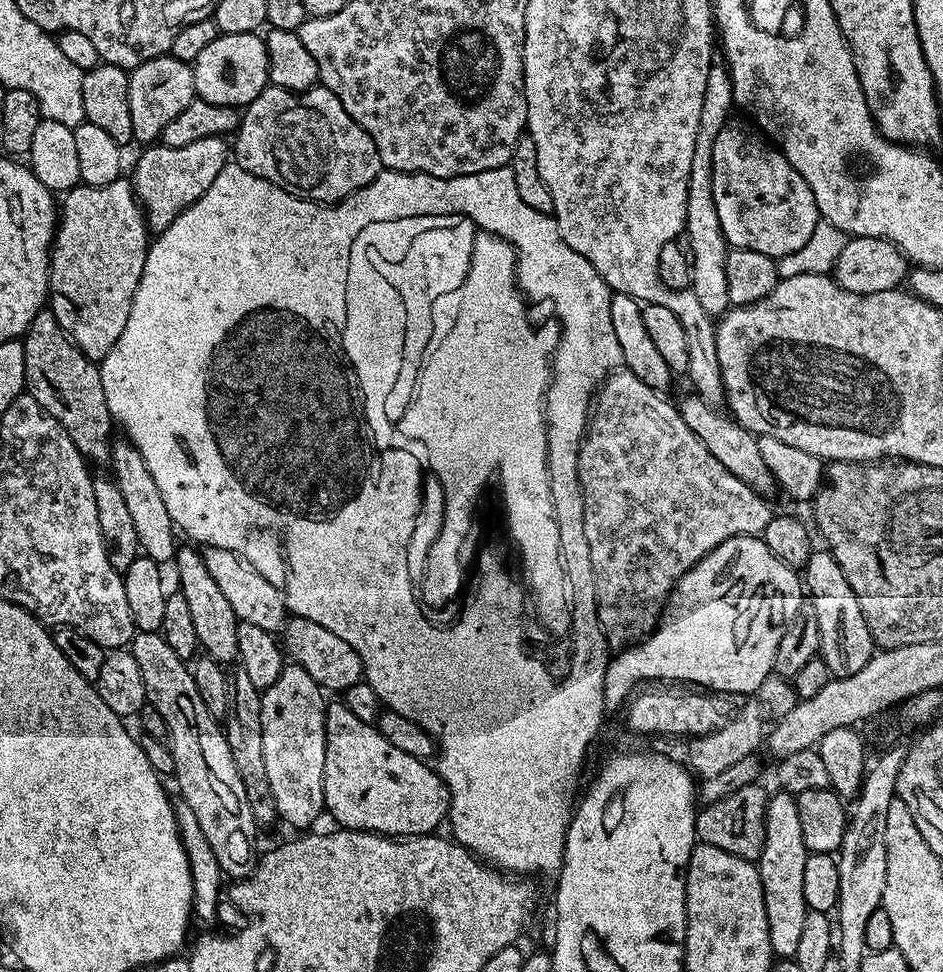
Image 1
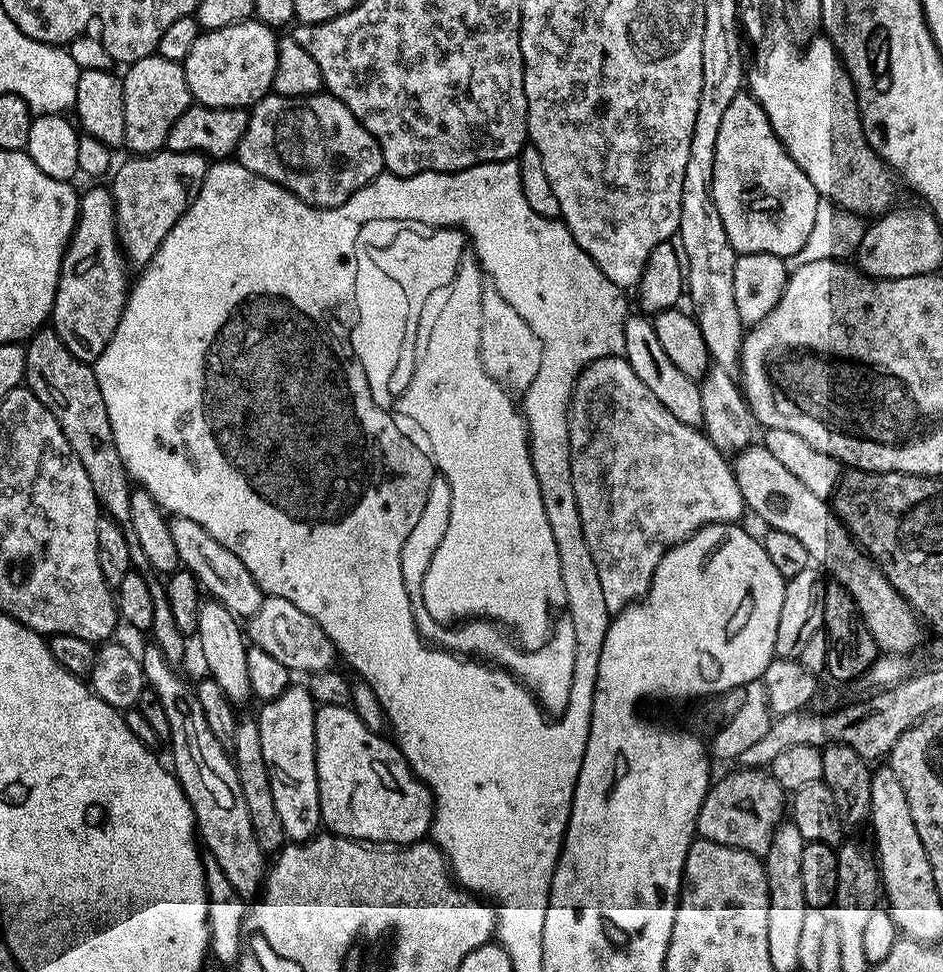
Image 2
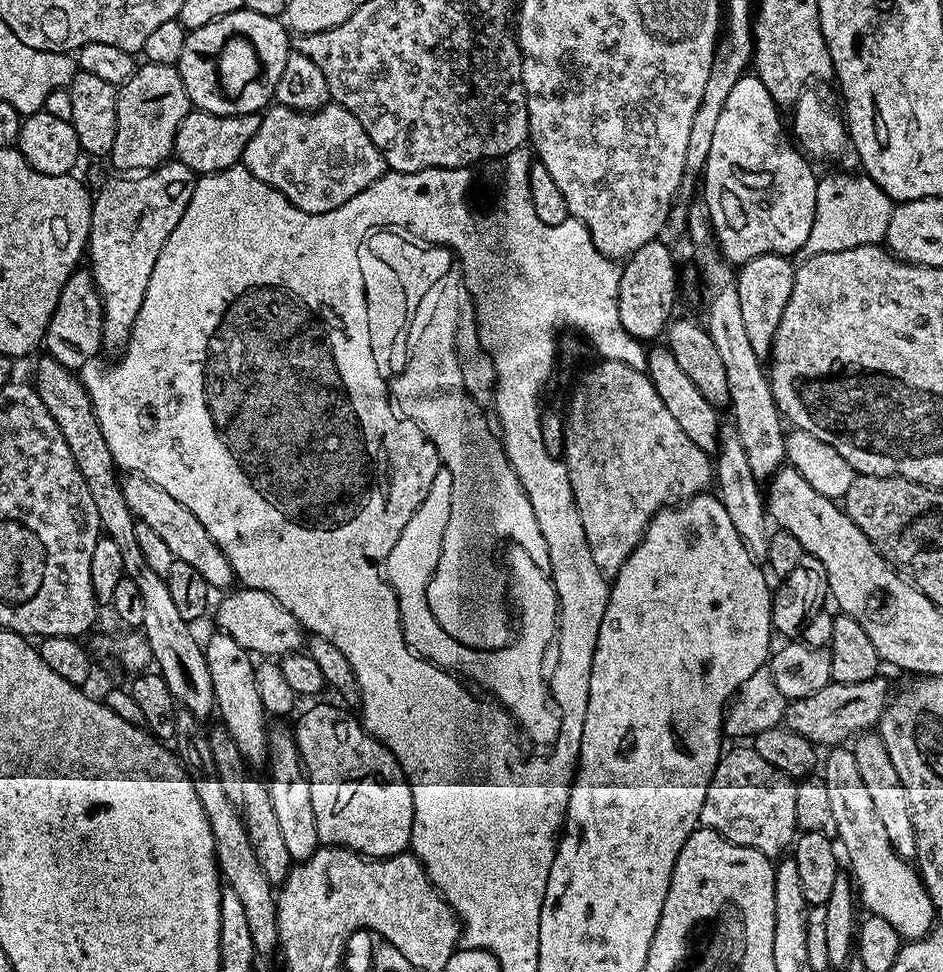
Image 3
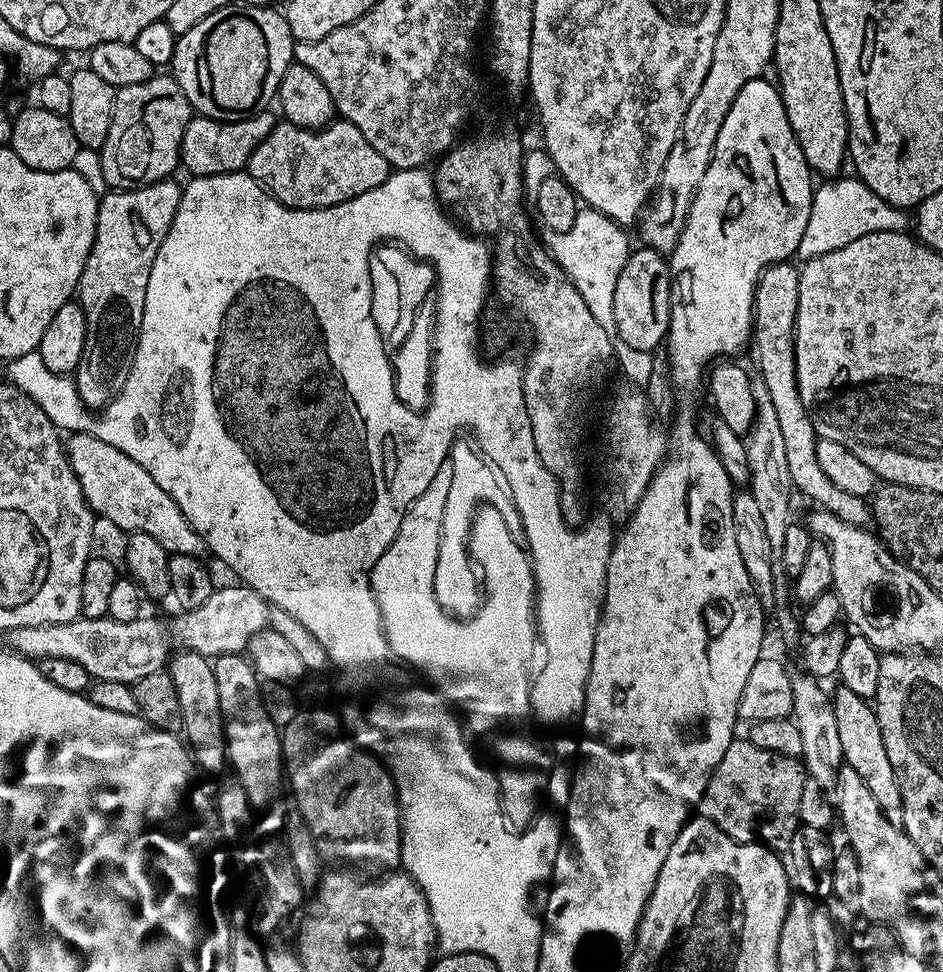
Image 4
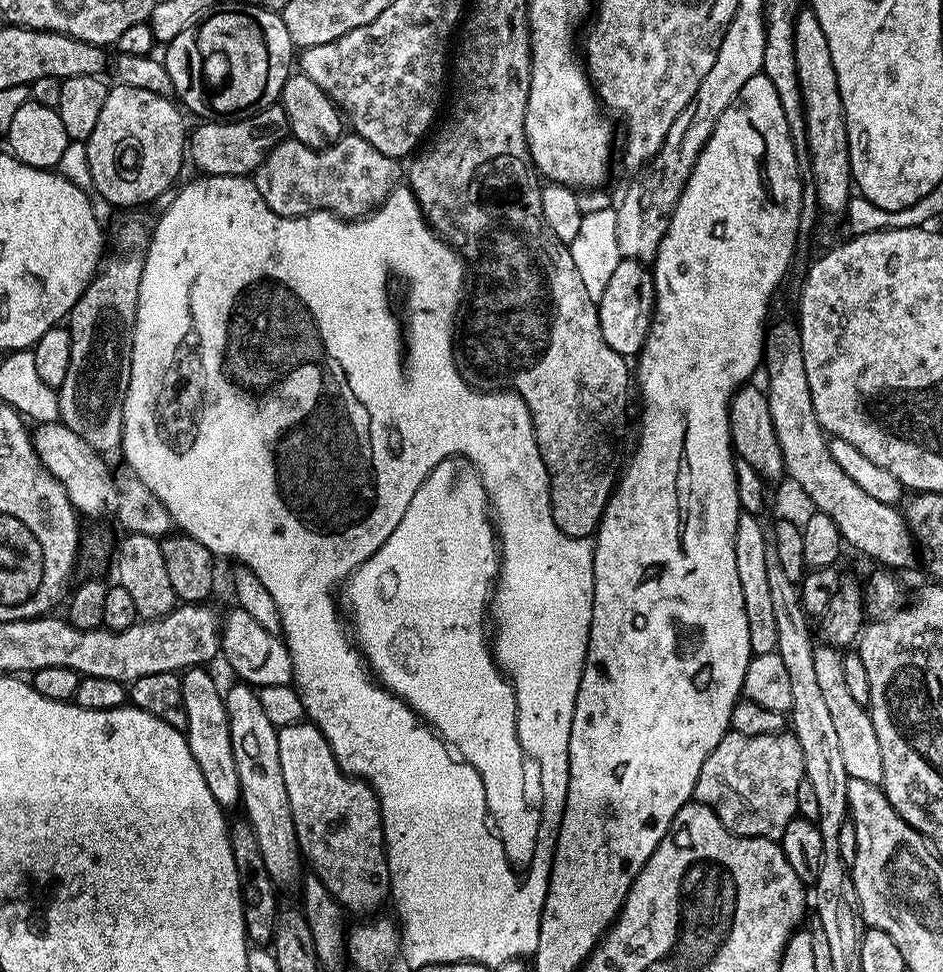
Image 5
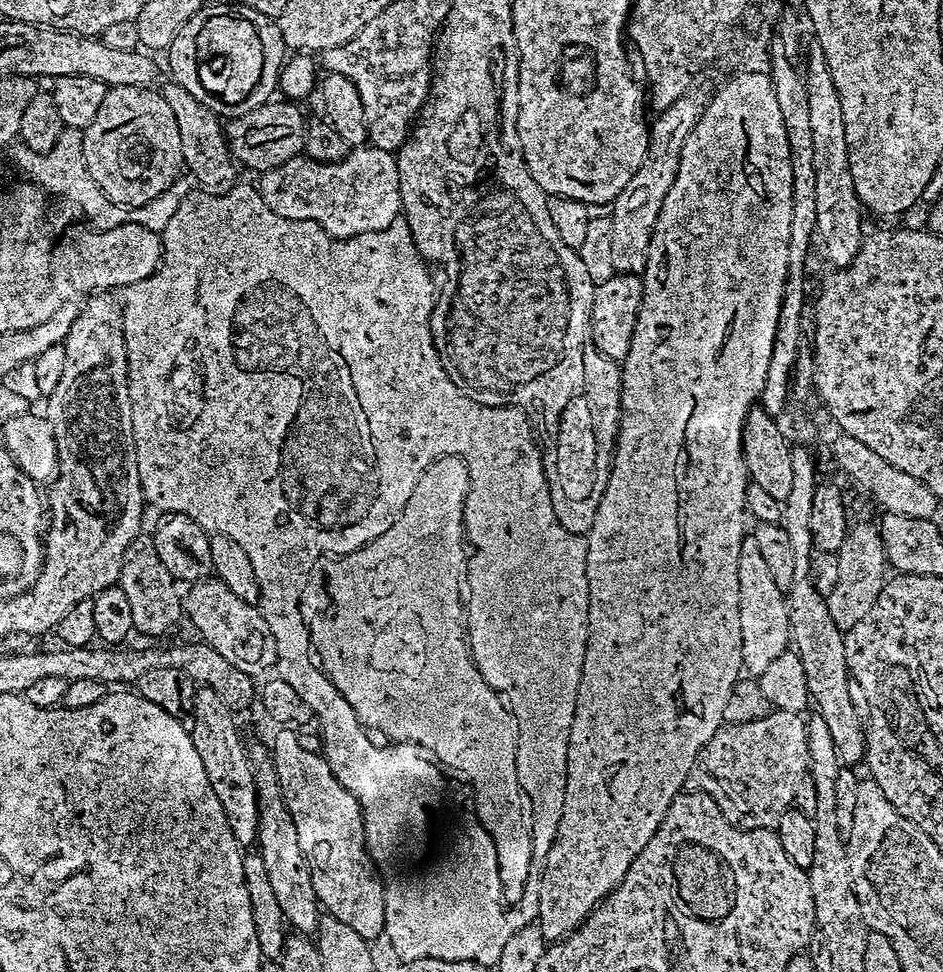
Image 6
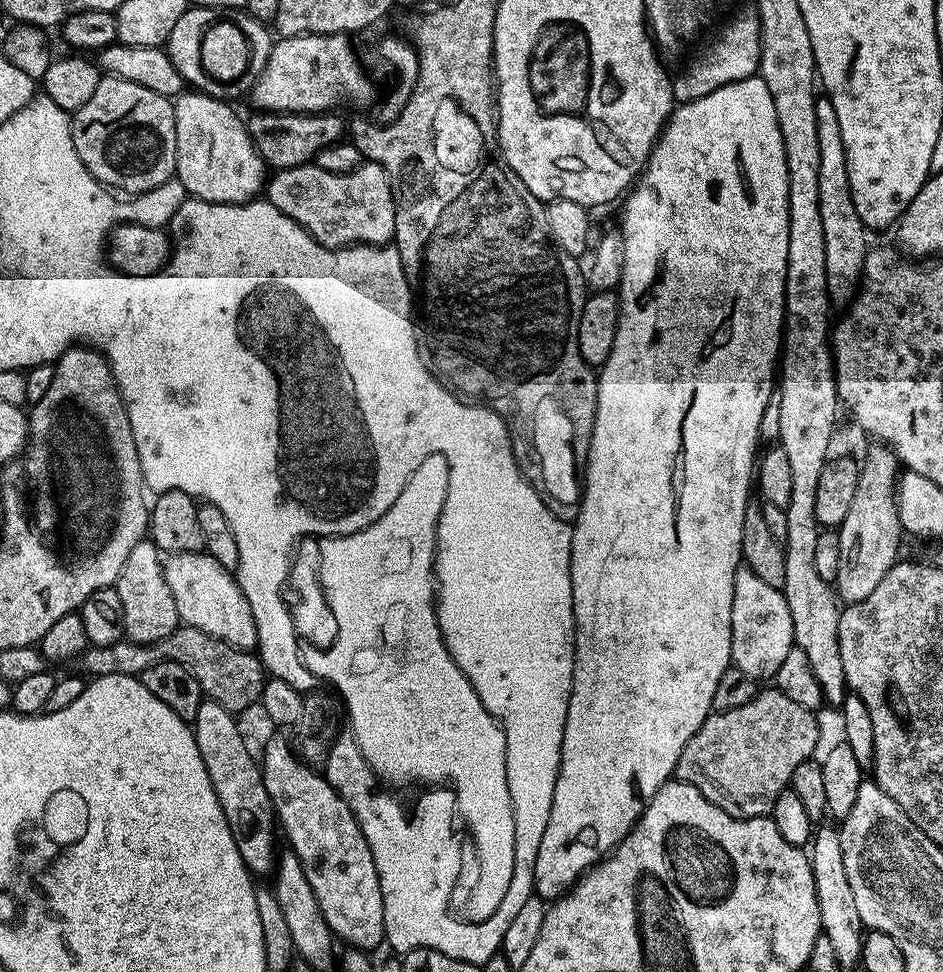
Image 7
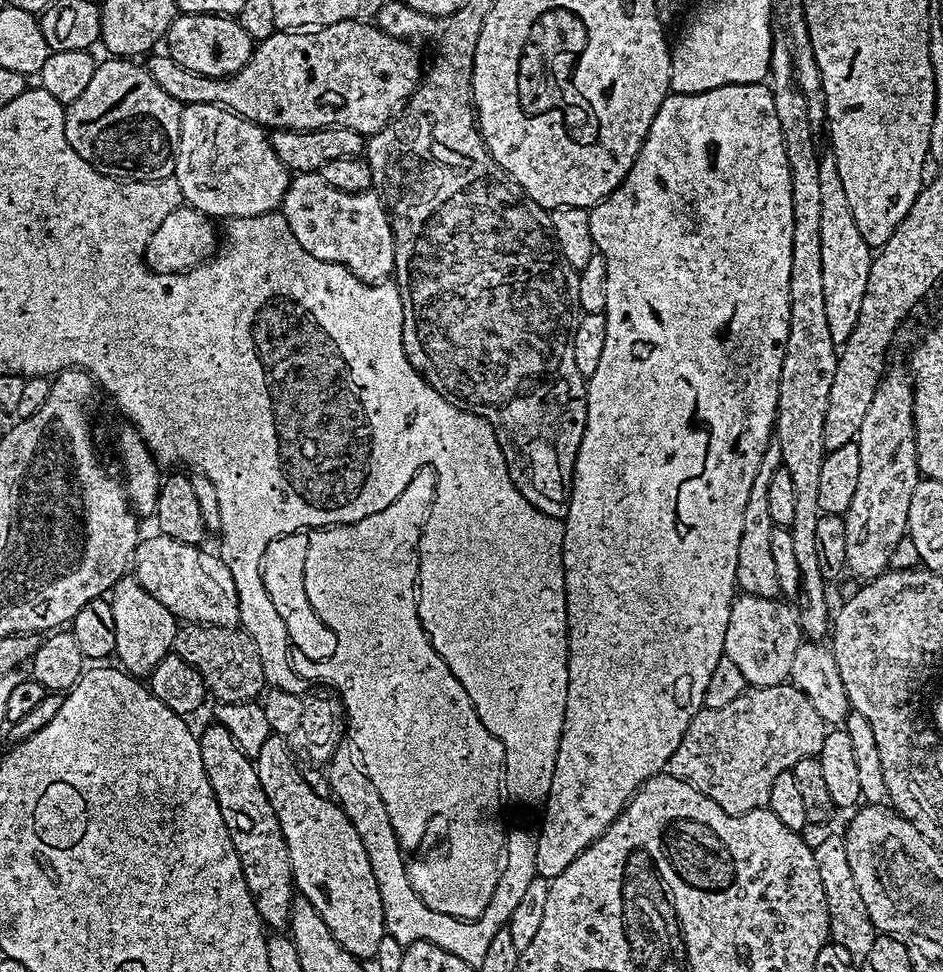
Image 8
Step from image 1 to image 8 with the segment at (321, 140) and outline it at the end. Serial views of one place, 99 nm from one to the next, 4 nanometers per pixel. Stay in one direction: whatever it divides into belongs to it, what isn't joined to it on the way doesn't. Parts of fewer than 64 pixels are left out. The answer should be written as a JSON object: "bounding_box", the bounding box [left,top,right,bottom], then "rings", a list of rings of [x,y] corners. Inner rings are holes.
{"bounding_box":[282,172,393,284],"rings":[[[302,172],[289,179],[282,211],[296,241],[314,258],[349,268],[368,284],[387,281],[393,275],[392,222],[379,192],[343,192],[327,184],[319,172]]]}

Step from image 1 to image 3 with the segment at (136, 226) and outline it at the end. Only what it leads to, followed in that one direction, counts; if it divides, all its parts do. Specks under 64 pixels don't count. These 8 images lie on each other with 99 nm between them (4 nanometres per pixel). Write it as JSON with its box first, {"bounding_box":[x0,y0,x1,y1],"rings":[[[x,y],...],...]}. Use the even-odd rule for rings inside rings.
{"bounding_box":[44,270,103,371],"rings":[[[77,270],[68,279],[66,286],[62,286],[58,306],[54,306],[54,314],[51,315],[44,339],[45,353],[72,371],[83,369],[103,347],[101,330],[102,302],[96,283],[92,281],[91,271]]]}

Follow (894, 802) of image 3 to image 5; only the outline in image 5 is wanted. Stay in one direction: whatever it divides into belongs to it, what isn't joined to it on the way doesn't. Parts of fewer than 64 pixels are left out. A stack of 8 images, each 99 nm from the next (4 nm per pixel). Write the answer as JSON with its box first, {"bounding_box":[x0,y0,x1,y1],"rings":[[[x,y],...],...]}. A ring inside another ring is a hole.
{"bounding_box":[812,642,882,778],"rings":[[[820,642],[813,647],[812,653],[814,675],[818,678],[822,699],[830,710],[830,718],[834,720],[834,731],[838,734],[838,750],[842,750],[842,762],[846,770],[860,778],[879,777],[882,770],[882,750],[878,750],[878,734],[874,734],[872,713],[854,698],[854,694],[850,694],[850,686],[846,686],[844,652],[833,648],[831,644]]]}

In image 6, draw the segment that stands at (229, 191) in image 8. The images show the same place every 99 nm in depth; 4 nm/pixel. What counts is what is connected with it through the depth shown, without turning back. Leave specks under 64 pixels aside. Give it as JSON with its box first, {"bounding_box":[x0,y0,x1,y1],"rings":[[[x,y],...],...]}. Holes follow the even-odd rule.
{"bounding_box":[162,82,238,190],"rings":[[[168,82],[168,85],[162,88],[162,94],[166,98],[166,106],[170,106],[171,112],[174,113],[174,122],[178,122],[178,138],[182,138],[184,168],[192,171],[191,179],[196,184],[200,183],[197,185],[207,186],[212,190],[235,181],[238,165],[230,154],[228,142],[224,138],[224,128],[216,115],[206,106],[199,104],[187,90],[182,90],[178,83]]]}

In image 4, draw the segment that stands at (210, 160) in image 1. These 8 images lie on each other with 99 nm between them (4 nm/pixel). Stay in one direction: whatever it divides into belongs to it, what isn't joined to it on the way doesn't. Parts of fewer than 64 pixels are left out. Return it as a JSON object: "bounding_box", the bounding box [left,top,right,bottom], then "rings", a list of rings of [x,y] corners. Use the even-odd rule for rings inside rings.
{"bounding_box":[74,178,182,409],"rings":[[[169,178],[141,188],[108,190],[103,193],[105,196],[101,200],[99,197],[95,205],[94,242],[86,258],[78,289],[78,303],[85,316],[85,346],[74,371],[74,381],[85,409],[107,408],[108,403],[122,390],[122,386],[126,386],[126,378],[136,357],[136,342],[140,339],[146,306],[146,286],[150,282],[152,263],[174,222],[174,214],[178,214],[182,188],[174,181],[175,179]]]}

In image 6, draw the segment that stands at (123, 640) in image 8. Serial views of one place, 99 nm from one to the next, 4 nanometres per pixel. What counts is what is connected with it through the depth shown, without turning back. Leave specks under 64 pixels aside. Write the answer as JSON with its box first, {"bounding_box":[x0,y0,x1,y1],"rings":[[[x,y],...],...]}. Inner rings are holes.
{"bounding_box":[119,534,182,636],"rings":[[[141,534],[133,536],[128,541],[126,550],[122,553],[122,566],[119,578],[120,589],[126,593],[130,602],[130,611],[134,617],[134,629],[144,636],[158,636],[162,632],[168,632],[179,620],[182,620],[182,592],[179,592],[177,581],[173,580],[170,570],[162,566],[162,558],[158,558],[158,550],[154,550],[154,542],[151,535]]]}

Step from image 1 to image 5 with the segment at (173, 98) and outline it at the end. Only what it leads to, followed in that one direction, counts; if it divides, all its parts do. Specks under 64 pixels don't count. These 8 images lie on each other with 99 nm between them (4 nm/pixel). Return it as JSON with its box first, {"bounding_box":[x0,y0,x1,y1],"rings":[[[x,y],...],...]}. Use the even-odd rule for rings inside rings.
{"bounding_box":[86,83,186,206],"rings":[[[122,83],[109,87],[106,106],[102,106],[102,115],[94,126],[94,134],[90,134],[86,142],[92,184],[100,191],[99,199],[106,200],[113,206],[142,204],[146,200],[158,199],[179,178],[184,160],[186,164],[186,128],[184,132],[183,115],[185,113],[175,99],[162,96],[158,92]]]}

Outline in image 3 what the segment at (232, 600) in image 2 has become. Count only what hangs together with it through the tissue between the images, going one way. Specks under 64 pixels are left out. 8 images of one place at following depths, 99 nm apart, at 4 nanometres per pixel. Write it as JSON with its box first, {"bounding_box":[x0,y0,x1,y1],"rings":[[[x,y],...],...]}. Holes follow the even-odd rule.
{"bounding_box":[122,474,233,590],"rings":[[[135,474],[125,475],[122,487],[126,506],[132,511],[132,515],[138,518],[139,523],[150,526],[150,530],[155,530],[162,537],[162,542],[170,546],[175,559],[194,566],[194,570],[198,570],[198,574],[206,578],[209,589],[228,590],[233,587],[232,567],[226,554],[222,554],[222,550],[213,542],[210,534],[206,534],[206,526],[202,526],[202,522],[198,522],[198,518],[194,518],[194,514],[190,514],[190,510],[186,510],[182,502],[178,502],[178,498],[170,498],[170,494],[162,490],[162,486],[154,486],[154,482]]]}

